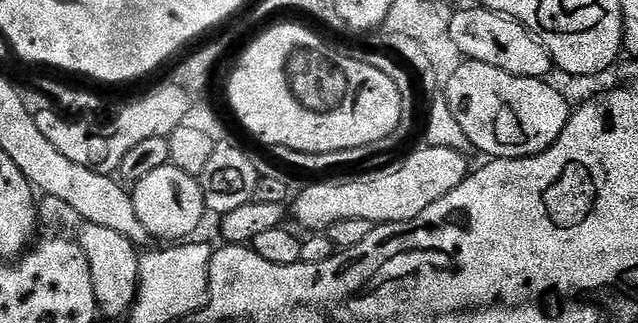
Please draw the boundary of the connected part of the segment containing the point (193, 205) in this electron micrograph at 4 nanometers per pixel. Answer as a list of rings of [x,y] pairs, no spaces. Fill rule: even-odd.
[[[170,164],[148,173],[141,182],[131,187],[130,193],[134,210],[143,227],[152,234],[153,239],[161,238],[164,241],[161,243],[164,244],[176,244],[181,240],[191,239],[193,237],[191,234],[199,228],[200,221],[203,220],[204,214],[206,215],[199,181]],[[179,238],[184,239],[179,240]]]

